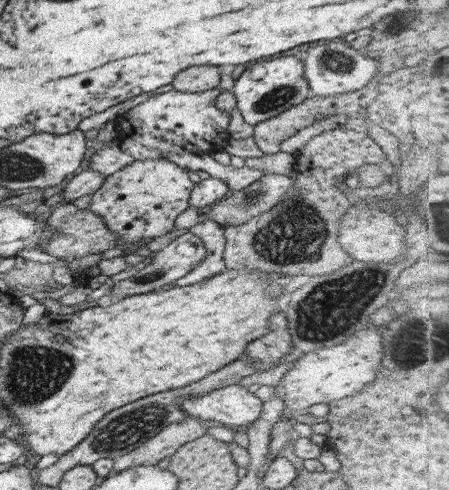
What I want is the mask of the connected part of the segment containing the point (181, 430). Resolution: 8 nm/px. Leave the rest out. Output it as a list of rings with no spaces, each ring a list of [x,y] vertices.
[[[184,415],[180,423],[164,427],[155,437],[148,438],[138,448],[113,459],[109,474],[122,472],[140,464],[155,464],[170,456],[182,443],[200,436],[200,419]]]

